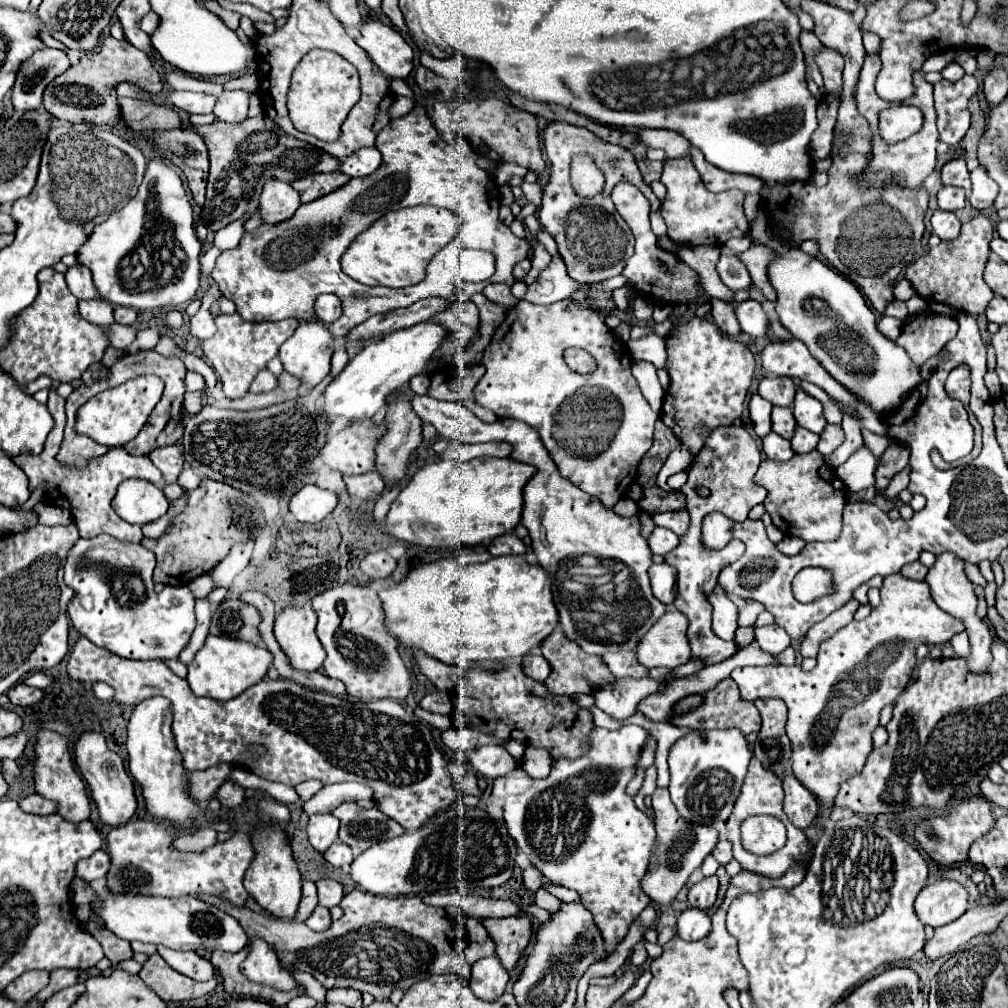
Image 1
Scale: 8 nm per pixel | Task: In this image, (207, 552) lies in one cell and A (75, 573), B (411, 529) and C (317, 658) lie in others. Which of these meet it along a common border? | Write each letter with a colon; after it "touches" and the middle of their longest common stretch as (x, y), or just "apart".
A: touches (155, 559)
B: apart
C: apart

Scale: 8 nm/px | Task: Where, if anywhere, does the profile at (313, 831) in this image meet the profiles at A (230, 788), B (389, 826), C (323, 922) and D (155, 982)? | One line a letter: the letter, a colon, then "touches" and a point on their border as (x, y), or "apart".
A: apart
B: touches (339, 824)
C: apart
D: apart

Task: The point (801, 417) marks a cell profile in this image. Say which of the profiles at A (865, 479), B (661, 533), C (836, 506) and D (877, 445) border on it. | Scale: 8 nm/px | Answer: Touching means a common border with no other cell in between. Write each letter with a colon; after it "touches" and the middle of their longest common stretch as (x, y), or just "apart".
A: apart
B: apart
C: apart
D: apart

